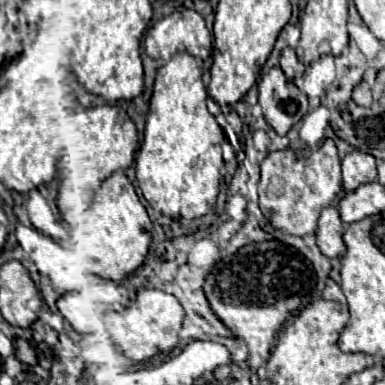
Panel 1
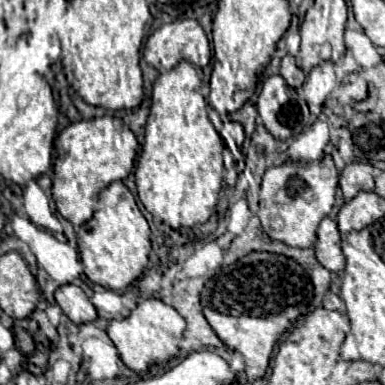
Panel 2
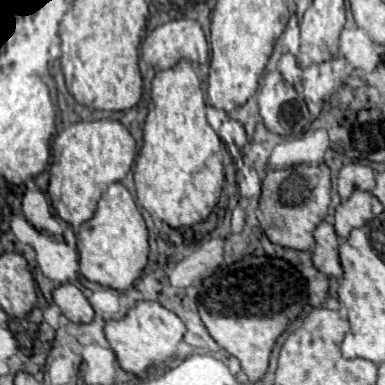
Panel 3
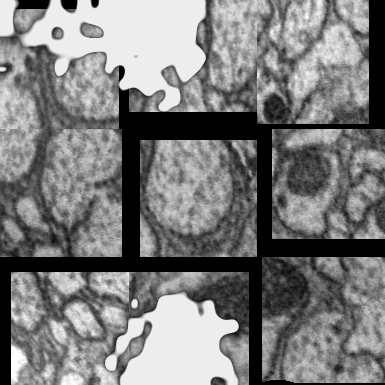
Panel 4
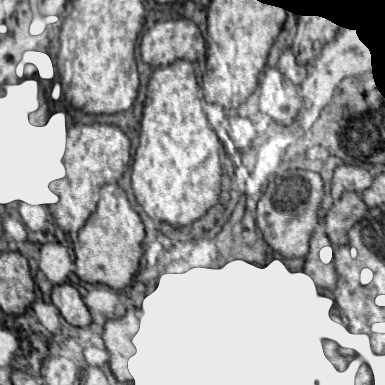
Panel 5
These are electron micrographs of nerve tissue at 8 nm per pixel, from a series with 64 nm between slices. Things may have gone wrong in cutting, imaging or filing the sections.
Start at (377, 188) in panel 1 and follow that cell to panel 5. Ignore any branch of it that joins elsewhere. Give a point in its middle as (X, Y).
(350, 211)

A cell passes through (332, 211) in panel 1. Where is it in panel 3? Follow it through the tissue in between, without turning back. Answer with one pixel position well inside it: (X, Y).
(326, 256)

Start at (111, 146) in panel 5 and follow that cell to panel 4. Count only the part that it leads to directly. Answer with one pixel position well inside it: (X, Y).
(79, 156)

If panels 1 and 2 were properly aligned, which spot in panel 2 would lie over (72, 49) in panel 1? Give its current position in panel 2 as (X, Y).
(75, 58)

